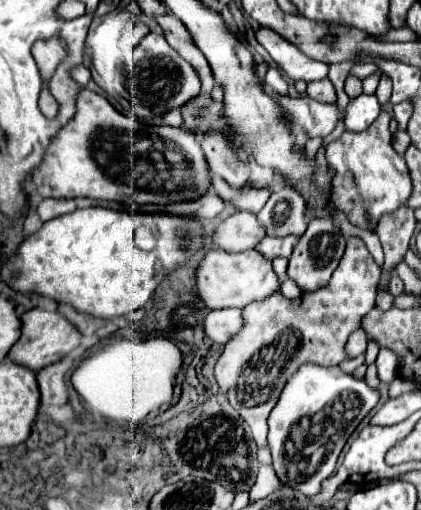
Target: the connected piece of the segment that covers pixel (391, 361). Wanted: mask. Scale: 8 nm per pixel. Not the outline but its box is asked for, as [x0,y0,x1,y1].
[376,349,396,383]

